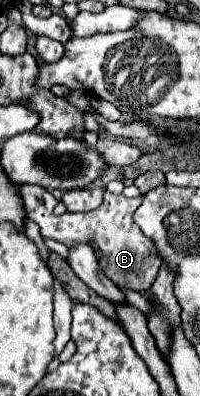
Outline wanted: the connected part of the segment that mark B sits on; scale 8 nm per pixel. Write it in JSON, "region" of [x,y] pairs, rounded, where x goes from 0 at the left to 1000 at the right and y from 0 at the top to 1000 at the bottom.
{"region":[[[90,467],[80,477],[90,477],[90,492],[110,497],[130,548],[160,553],[170,563],[190,563],[220,598],[280,604],[280,609],[320,614],[330,624],[360,624],[370,614],[400,614],[400,609],[410,614],[470,609],[520,644],[490,659],[500,659],[510,684],[540,694],[540,705],[560,705],[590,725],[640,725],[660,735],[750,730],[810,659],[750,604],[740,604],[740,634],[730,634],[730,598],[720,598],[710,578],[690,568],[670,568],[670,558],[660,558],[660,543],[690,528],[690,518],[710,513],[710,497],[640,503],[620,492],[530,482],[520,513],[490,528],[440,533],[440,538],[340,538],[340,548],[280,548],[270,523],[290,508],[240,477],[190,472],[190,467]]]}

